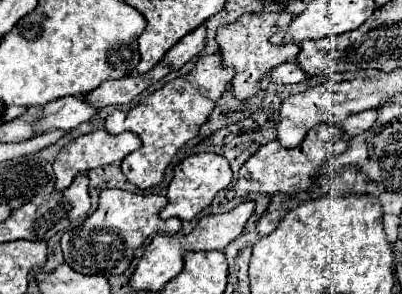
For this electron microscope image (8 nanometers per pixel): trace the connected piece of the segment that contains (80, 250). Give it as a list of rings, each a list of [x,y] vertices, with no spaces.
[[[104,189],[100,193],[100,203],[98,209],[86,217],[78,227],[66,231],[62,235],[62,253],[64,261],[78,273],[84,275],[122,275],[132,259],[134,251],[152,235],[167,231],[173,235],[178,233],[182,228],[182,220],[172,217],[162,221],[158,217],[160,209],[166,205],[166,197],[158,193],[150,195],[136,195],[128,193],[122,189]]]

